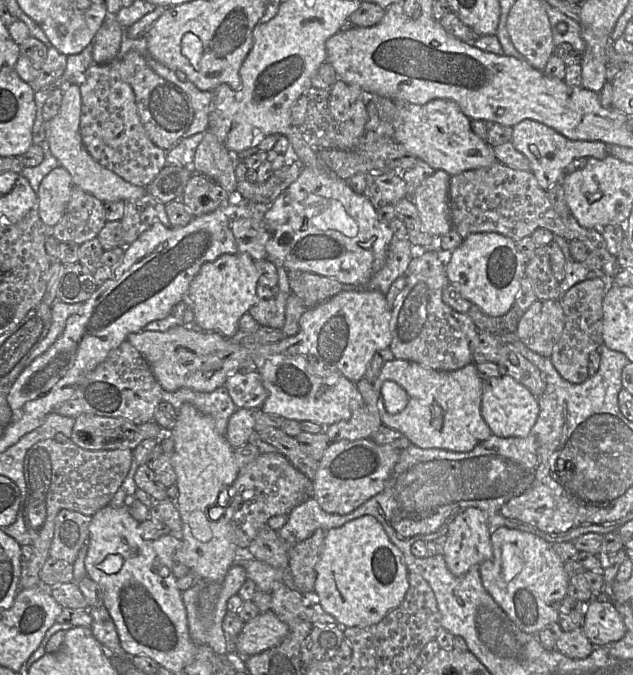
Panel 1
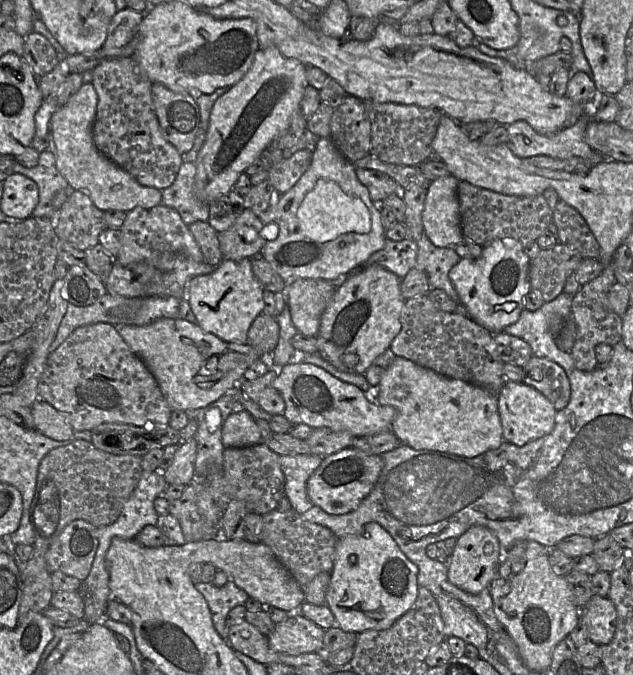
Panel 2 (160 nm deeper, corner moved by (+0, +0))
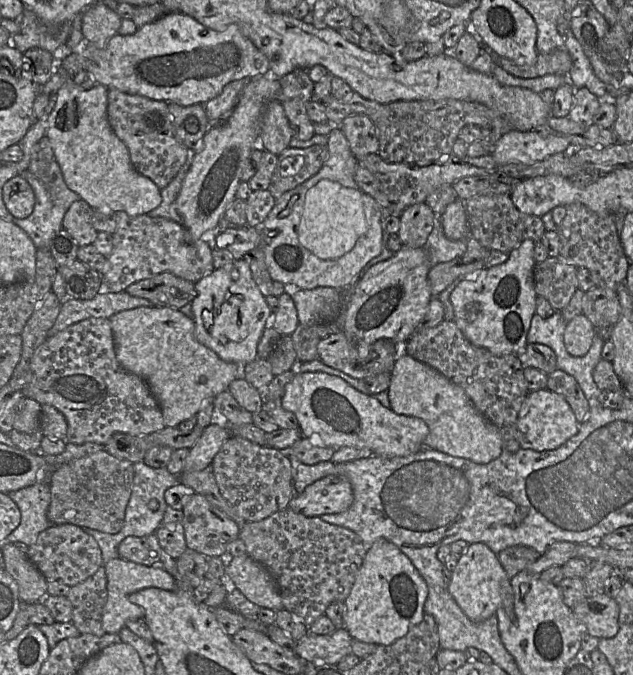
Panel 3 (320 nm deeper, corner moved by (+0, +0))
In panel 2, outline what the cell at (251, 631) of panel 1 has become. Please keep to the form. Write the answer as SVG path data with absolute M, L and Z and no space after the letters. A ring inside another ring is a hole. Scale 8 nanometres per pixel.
M290 613L287 620L277 623L273 632L267 636L272 650L288 655L303 653L322 653L323 636L325 630L299 613Z

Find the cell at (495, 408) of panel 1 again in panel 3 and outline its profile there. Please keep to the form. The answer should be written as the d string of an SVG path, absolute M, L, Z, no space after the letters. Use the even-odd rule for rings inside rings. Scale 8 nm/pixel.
M548 389L530 391L518 414L517 440L521 449L538 452L553 450L574 436L578 432L579 425L573 410L562 395Z

